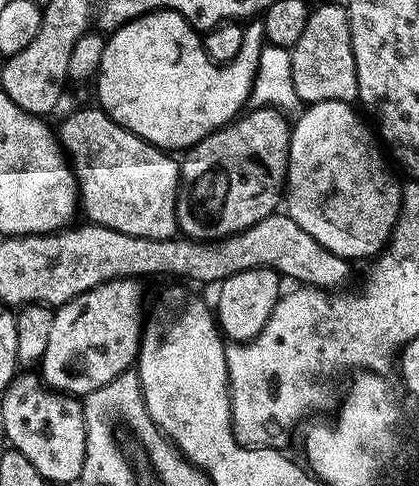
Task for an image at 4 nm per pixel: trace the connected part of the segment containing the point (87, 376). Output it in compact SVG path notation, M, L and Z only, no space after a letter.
M112 278L56 307L47 352L39 363L47 386L61 394L84 396L103 388L136 363L143 329L141 285L135 278Z

